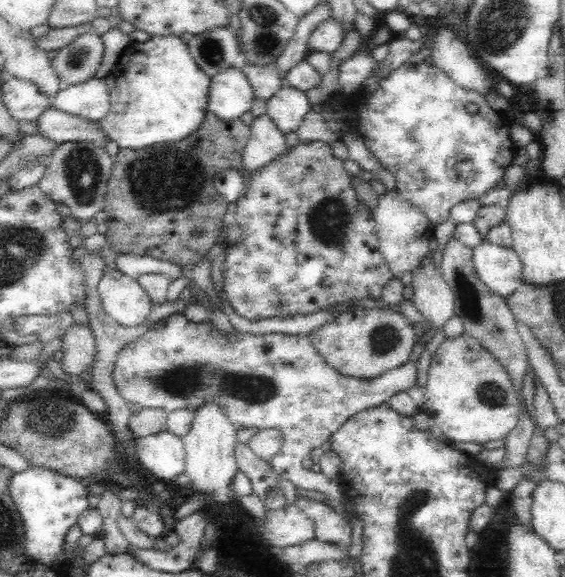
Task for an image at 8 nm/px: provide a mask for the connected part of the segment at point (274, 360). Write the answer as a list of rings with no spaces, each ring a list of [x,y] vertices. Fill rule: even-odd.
[[[180,313],[158,320],[152,331],[147,331],[137,340],[125,344],[125,348],[117,354],[117,362],[113,368],[113,383],[117,385],[117,391],[127,402],[137,402],[142,407],[160,408],[170,413],[179,408],[195,411],[205,401],[217,401],[225,411],[227,419],[238,430],[239,428],[281,430],[284,433],[284,441],[281,450],[271,458],[272,469],[280,475],[280,478],[294,484],[296,489],[325,492],[328,496],[327,504],[351,525],[354,517],[342,505],[341,499],[345,496],[339,479],[329,480],[321,473],[303,467],[303,458],[309,456],[313,448],[322,446],[325,442],[330,443],[334,432],[357,412],[386,403],[393,393],[409,389],[416,382],[416,365],[405,362],[372,379],[345,376],[319,354],[312,345],[309,335],[273,333],[261,336],[236,332],[235,329],[233,336],[223,336],[214,324],[195,323]]]

